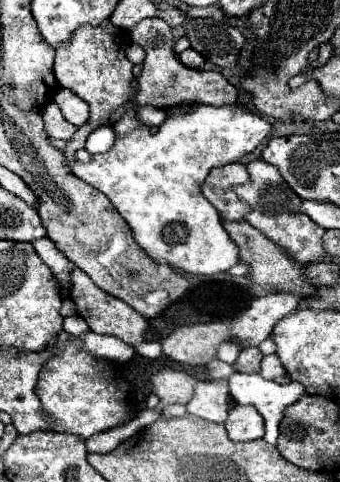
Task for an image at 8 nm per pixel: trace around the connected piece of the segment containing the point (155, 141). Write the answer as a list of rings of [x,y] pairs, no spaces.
[[[196,106],[192,112],[168,116],[158,132],[150,132],[150,128],[140,126],[126,136],[116,138],[110,152],[96,154],[90,162],[74,162],[70,166],[72,174],[96,190],[104,192],[120,216],[130,226],[136,244],[158,264],[172,266],[178,272],[186,274],[218,274],[230,270],[238,264],[238,248],[226,234],[218,210],[204,198],[200,186],[204,184],[208,172],[216,166],[226,166],[238,162],[242,156],[250,154],[264,142],[270,134],[272,124],[258,116],[256,112],[246,112],[242,108],[216,108],[216,106]]]

